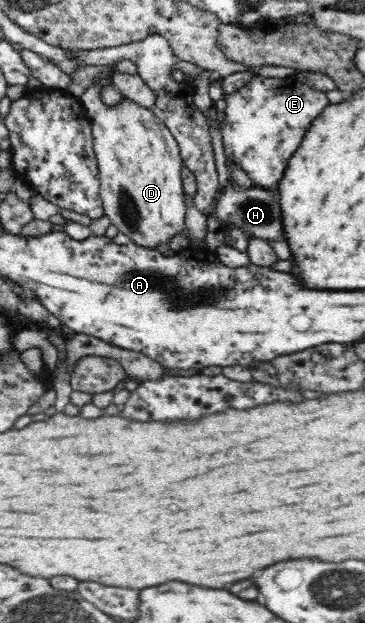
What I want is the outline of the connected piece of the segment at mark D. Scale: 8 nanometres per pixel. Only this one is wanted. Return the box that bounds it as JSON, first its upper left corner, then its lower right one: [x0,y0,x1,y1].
[80,80,185,248]

